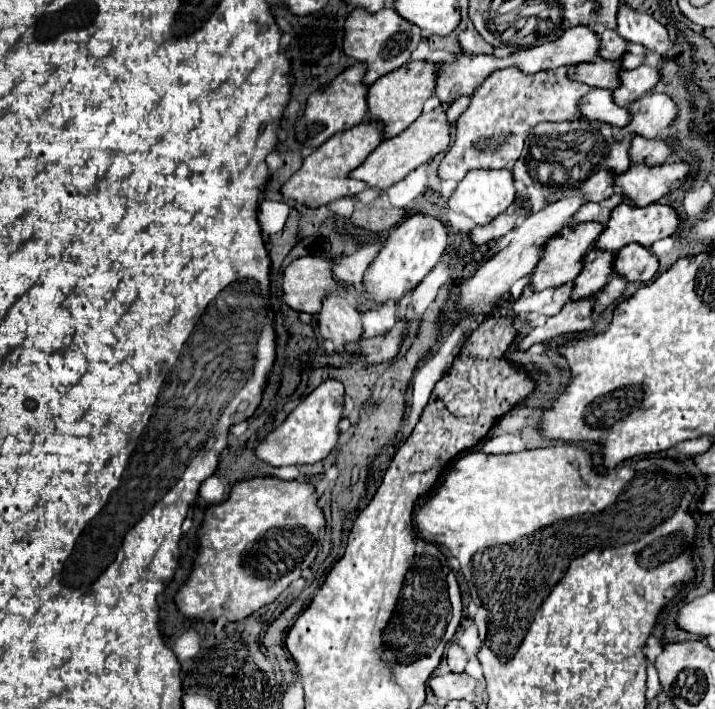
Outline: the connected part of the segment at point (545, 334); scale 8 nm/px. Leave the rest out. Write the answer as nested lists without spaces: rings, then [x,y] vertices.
[[[593,297],[589,299],[581,299],[581,301],[569,301],[565,303],[565,307],[549,317],[545,321],[545,325],[541,327],[533,327],[521,341],[519,341],[519,349],[529,349],[535,343],[543,343],[549,341],[561,333],[575,333],[575,331],[587,331],[593,327],[591,321],[591,305],[593,305]]]

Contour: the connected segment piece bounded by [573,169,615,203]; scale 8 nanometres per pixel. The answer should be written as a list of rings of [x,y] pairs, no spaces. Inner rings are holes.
[[[599,169],[585,183],[581,183],[581,187],[577,187],[573,191],[579,191],[583,195],[585,203],[599,203],[613,195],[613,177],[615,177],[613,173],[601,173],[601,169]]]

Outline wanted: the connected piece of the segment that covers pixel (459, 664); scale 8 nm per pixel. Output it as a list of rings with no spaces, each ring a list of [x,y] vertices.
[[[451,643],[447,647],[447,665],[453,673],[463,673],[465,665],[467,665],[467,657],[465,657],[465,651],[457,645],[457,643]]]

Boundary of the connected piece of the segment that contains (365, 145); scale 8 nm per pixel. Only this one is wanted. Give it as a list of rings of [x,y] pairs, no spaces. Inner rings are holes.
[[[371,121],[371,123],[361,123],[349,131],[343,131],[343,133],[337,133],[333,137],[329,137],[317,151],[313,151],[309,157],[305,157],[303,165],[299,171],[295,171],[281,187],[281,193],[285,199],[293,199],[301,205],[307,205],[307,207],[321,207],[321,205],[327,205],[335,199],[341,199],[341,197],[351,197],[351,195],[357,195],[359,191],[367,189],[367,185],[363,181],[355,181],[355,179],[349,179],[349,171],[359,167],[365,157],[383,141],[383,131],[381,131],[381,125]]]

